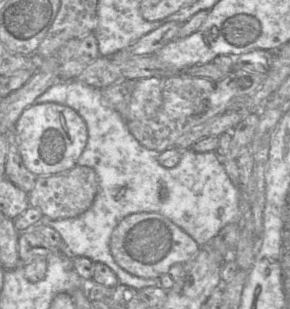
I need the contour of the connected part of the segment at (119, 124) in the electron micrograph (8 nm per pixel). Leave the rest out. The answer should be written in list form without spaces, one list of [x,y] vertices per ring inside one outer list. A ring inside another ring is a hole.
[[[71,80],[71,81],[58,81],[50,88],[48,88],[42,95],[40,95],[36,100],[35,103],[46,103],[46,102],[53,102],[68,106],[74,109],[85,121],[88,131],[88,139],[87,144],[78,159],[78,164],[82,166],[89,166],[93,168],[98,176],[99,179],[99,191],[94,199],[94,202],[90,206],[88,210],[82,213],[79,216],[71,217],[71,218],[60,218],[60,219],[51,219],[49,217],[43,216],[37,224],[45,224],[54,228],[60,235],[65,244],[64,252],[68,252],[71,256],[85,256],[91,259],[94,262],[102,262],[109,266],[114,273],[117,275],[119,283],[124,285],[128,285],[134,287],[135,289],[139,290],[141,288],[147,286],[159,286],[159,278],[142,278],[136,275],[131,274],[130,272],[126,271],[122,267],[120,267],[113,258],[113,255],[110,250],[110,240],[111,235],[115,227],[119,224],[119,222],[125,218],[126,216],[133,214],[133,213],[159,213],[163,216],[170,219],[173,223],[179,226],[182,230],[184,230],[187,234],[189,234],[200,246],[209,246],[210,242],[213,238],[219,233],[219,231],[230,223],[237,223],[239,216],[240,216],[240,202],[241,202],[241,193],[239,188],[230,180],[229,176],[227,175],[225,168],[222,164],[222,160],[216,155],[215,152],[205,152],[205,153],[197,153],[193,151],[193,149],[187,149],[181,151],[181,159],[179,163],[173,168],[166,168],[162,166],[158,159],[157,154],[153,153],[146,147],[144,147],[140,142],[131,134],[129,131],[126,120],[112,107],[107,105],[102,97],[101,88],[96,88],[90,86],[80,80]]]

